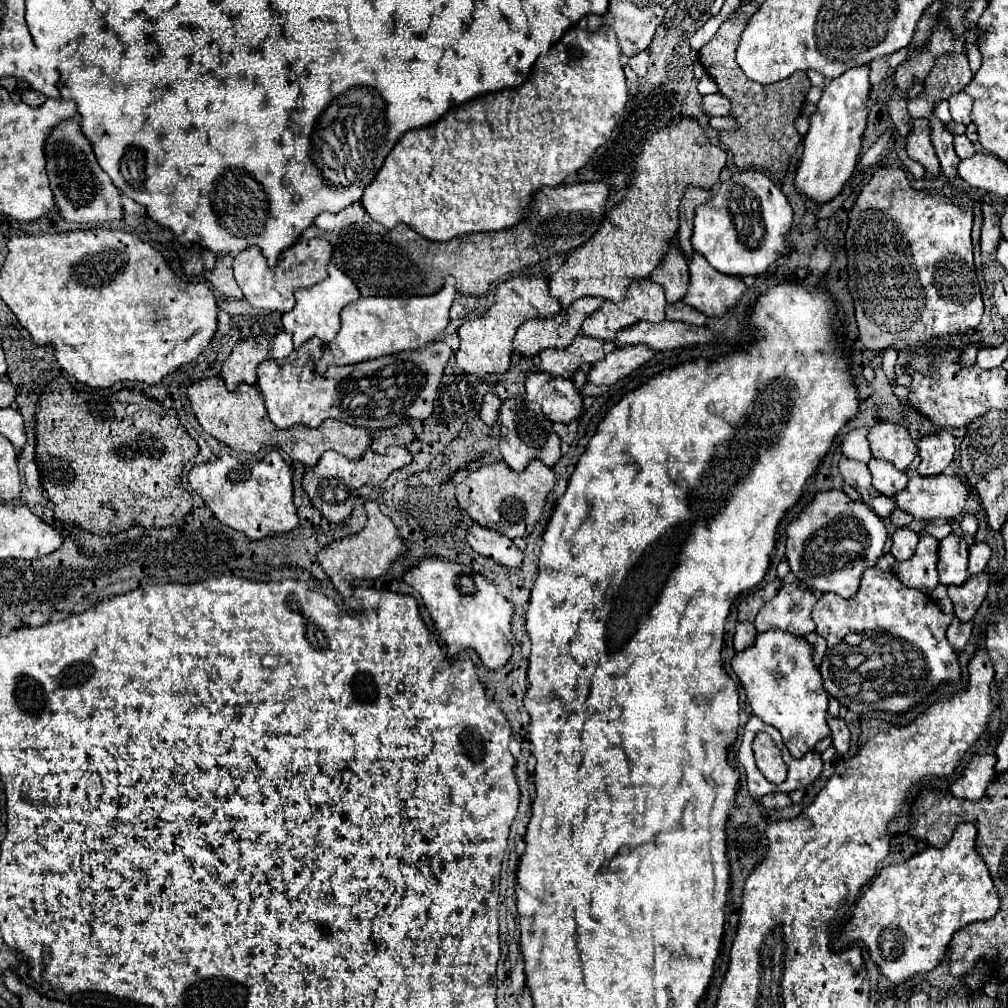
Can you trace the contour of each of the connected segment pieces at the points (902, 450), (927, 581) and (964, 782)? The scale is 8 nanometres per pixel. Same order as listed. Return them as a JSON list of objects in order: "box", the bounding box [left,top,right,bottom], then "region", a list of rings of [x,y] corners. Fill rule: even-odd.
[{"box":[869,421,917,471],"region":[[[879,421],[869,431],[869,447],[875,459],[889,461],[899,471],[905,471],[913,457],[917,455],[917,447],[909,431],[903,425],[889,421]]]},{"box":[893,535,939,595],"region":[[[925,535],[919,539],[915,555],[909,561],[897,563],[893,571],[901,579],[901,583],[929,595],[931,589],[939,585],[939,575],[937,575],[939,555],[937,553],[939,553],[939,539]]]},{"box":[949,755,995,801],"region":[[[973,755],[965,765],[961,777],[949,785],[949,791],[955,797],[979,801],[985,795],[987,785],[995,777],[995,755]]]}]

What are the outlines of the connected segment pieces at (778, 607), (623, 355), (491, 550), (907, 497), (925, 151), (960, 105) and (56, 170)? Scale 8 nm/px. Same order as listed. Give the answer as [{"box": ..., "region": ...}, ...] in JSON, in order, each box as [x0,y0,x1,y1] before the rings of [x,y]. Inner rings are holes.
[{"box":[755,583,817,637],"region":[[[787,583],[781,587],[777,597],[761,607],[755,617],[755,627],[757,631],[779,627],[795,637],[805,637],[815,631],[815,621],[811,619],[815,601],[817,599],[809,589],[803,589],[799,583]]]},{"box":[589,345,657,385],"region":[[[623,345],[611,349],[601,361],[593,363],[589,373],[591,385],[611,385],[641,369],[657,351],[641,345]]]},{"box":[467,525,523,567],"region":[[[473,525],[467,535],[469,545],[483,557],[505,565],[505,567],[521,567],[523,563],[523,551],[519,551],[511,539],[497,535],[495,531],[489,531],[481,525]]]},{"box":[895,475,971,519],"region":[[[937,475],[937,477],[913,477],[909,485],[895,495],[895,503],[899,509],[911,513],[915,519],[955,519],[961,515],[967,499],[971,495],[969,483],[965,483],[957,475]]]},{"box":[907,119,939,175],"region":[[[915,119],[913,127],[907,135],[907,155],[915,161],[919,161],[929,175],[939,175],[939,159],[933,151],[931,139],[929,139],[929,121],[927,119]]]},{"box":[949,91,973,125],"region":[[[959,91],[955,95],[949,97],[949,107],[951,107],[951,115],[953,115],[953,121],[955,123],[963,123],[963,125],[969,125],[971,123],[971,107],[973,107],[973,99],[965,93],[965,91]]]},{"box":[45,119,123,223],"region":[[[65,119],[55,125],[45,141],[45,169],[49,175],[49,187],[57,201],[59,215],[71,223],[105,223],[105,221],[119,221],[123,217],[121,209],[121,191],[113,187],[113,181],[101,171],[95,161],[93,149],[89,147],[87,139],[81,135],[79,121]]]}]

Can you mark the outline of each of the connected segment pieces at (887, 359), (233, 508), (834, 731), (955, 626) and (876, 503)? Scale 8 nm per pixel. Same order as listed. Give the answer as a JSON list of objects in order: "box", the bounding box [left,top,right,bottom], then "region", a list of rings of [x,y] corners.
[{"box":[883,347,897,379],"region":[[[889,347],[883,355],[883,369],[887,379],[895,379],[895,363],[897,363],[897,347]]]},{"box":[189,451,299,539],"region":[[[271,451],[263,461],[257,457],[243,455],[249,459],[247,467],[241,465],[241,457],[225,455],[215,461],[195,465],[189,471],[189,485],[215,513],[215,517],[245,533],[249,539],[263,539],[271,533],[287,533],[299,525],[297,507],[293,505],[293,473],[277,451]]]},{"box":[829,719,851,755],"region":[[[829,719],[829,727],[831,727],[831,739],[833,739],[833,747],[837,749],[839,755],[849,753],[851,747],[851,735],[849,729],[845,725],[843,719]]]},{"box":[947,619,973,651],"region":[[[953,619],[949,625],[949,631],[947,631],[947,639],[955,651],[963,651],[971,633],[973,633],[973,621],[961,623],[959,619]]]},{"box":[871,494,895,519],"region":[[[878,494],[871,499],[871,507],[873,507],[873,511],[877,511],[877,515],[881,515],[883,519],[887,519],[891,515],[891,511],[895,509],[895,503],[893,503],[891,497]]]}]

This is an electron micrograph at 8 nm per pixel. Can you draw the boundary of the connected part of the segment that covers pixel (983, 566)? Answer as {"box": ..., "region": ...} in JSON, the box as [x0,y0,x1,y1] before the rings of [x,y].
{"box":[969,543,991,575],"region":[[[975,543],[969,547],[969,573],[979,575],[987,571],[987,563],[991,557],[991,547],[987,543]]]}

